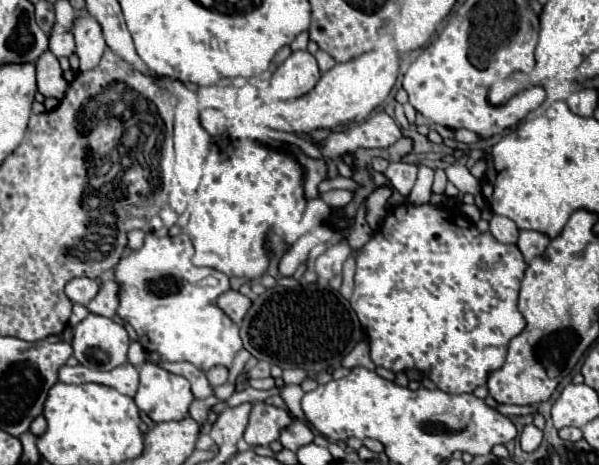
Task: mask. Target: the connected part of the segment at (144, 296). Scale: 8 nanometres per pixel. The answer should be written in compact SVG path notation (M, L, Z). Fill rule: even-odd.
M149 231L143 247L129 251L115 265L115 281L119 283L117 313L137 331L143 349L157 353L161 361L189 361L201 371L215 365L229 369L243 347L239 325L217 307L217 297L231 289L229 277L217 269L195 267L191 257L193 243L187 233L157 235Z

